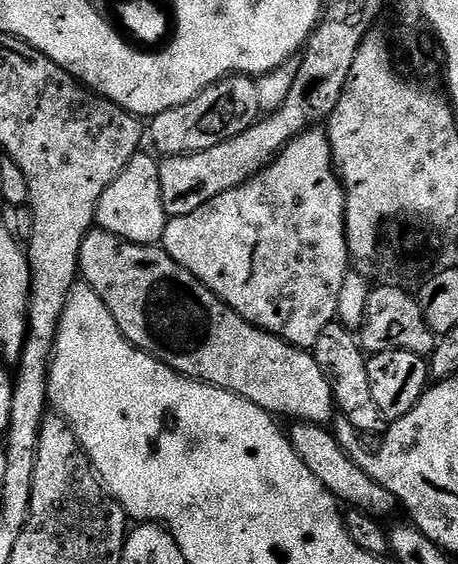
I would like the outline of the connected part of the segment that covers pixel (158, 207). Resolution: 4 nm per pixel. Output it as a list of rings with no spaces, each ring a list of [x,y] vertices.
[[[140,151],[127,164],[125,171],[105,187],[105,195],[97,203],[95,225],[109,231],[123,241],[138,245],[153,245],[163,240],[163,232],[168,223],[168,215],[161,203],[161,179],[159,161],[150,152]]]

